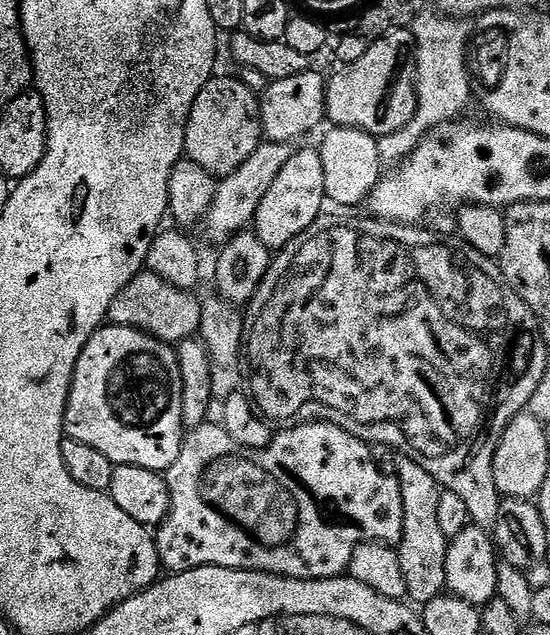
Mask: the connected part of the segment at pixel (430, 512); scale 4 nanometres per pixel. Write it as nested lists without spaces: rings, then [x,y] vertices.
[[[396,453],[391,456],[396,466],[394,477],[402,493],[402,537],[398,544],[402,578],[406,581],[406,593],[413,604],[423,605],[434,601],[439,595],[445,594],[446,581],[446,553],[450,540],[442,534],[438,525],[438,497],[441,486],[422,465],[410,461],[410,457]]]

